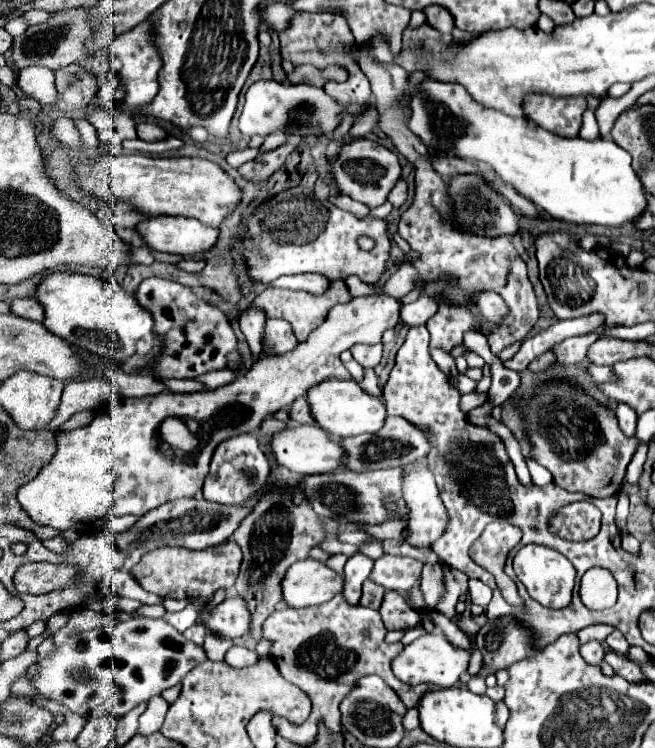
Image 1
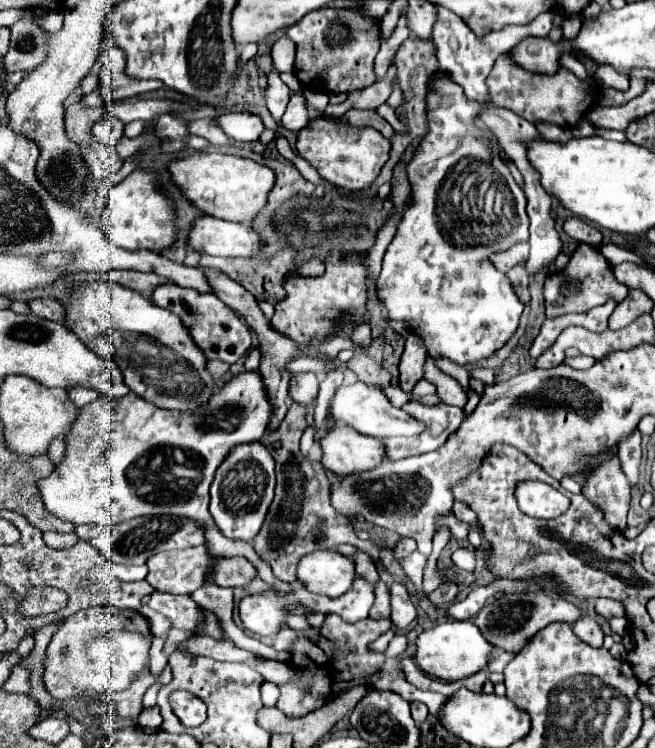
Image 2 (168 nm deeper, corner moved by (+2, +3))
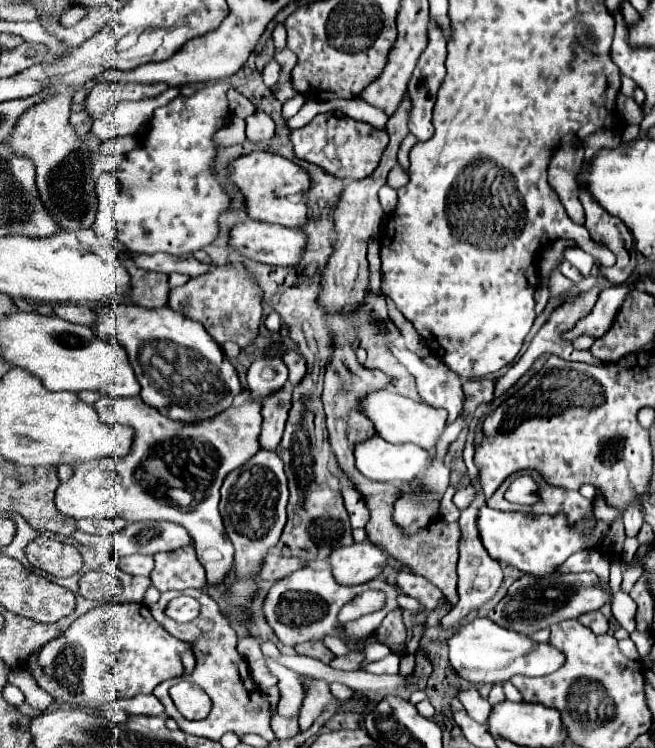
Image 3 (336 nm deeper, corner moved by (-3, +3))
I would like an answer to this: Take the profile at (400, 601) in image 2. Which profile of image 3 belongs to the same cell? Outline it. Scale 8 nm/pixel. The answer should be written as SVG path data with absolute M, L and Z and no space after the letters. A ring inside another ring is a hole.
M399 573L397 575L397 585L399 585L399 589L405 595L417 599L419 605L421 605L421 609L429 609L431 611L431 609L435 609L439 605L439 601L445 603L443 593L435 585L431 585L425 577L421 577L421 575Z

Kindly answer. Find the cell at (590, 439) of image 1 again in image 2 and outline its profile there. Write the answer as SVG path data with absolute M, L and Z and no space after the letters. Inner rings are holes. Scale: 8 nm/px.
M614 455L606 463L594 467L584 485L584 497L604 513L604 519L618 531L626 529L626 513L630 507L630 485Z

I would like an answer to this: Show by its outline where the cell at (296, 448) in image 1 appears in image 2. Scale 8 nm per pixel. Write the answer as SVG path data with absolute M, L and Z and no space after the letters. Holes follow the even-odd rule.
M344 423L326 429L320 445L322 465L340 475L370 471L386 459L386 447L380 439L362 435Z

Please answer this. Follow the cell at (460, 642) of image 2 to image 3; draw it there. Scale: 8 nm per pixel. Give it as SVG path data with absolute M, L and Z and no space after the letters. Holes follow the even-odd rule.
M481 617L473 619L471 623L461 625L447 641L449 645L449 663L451 667L469 683L483 685L483 683L505 683L513 675L521 673L527 677L549 675L557 671L565 657L561 651L551 647L549 643L533 643L529 637L507 631L495 625L491 619Z

